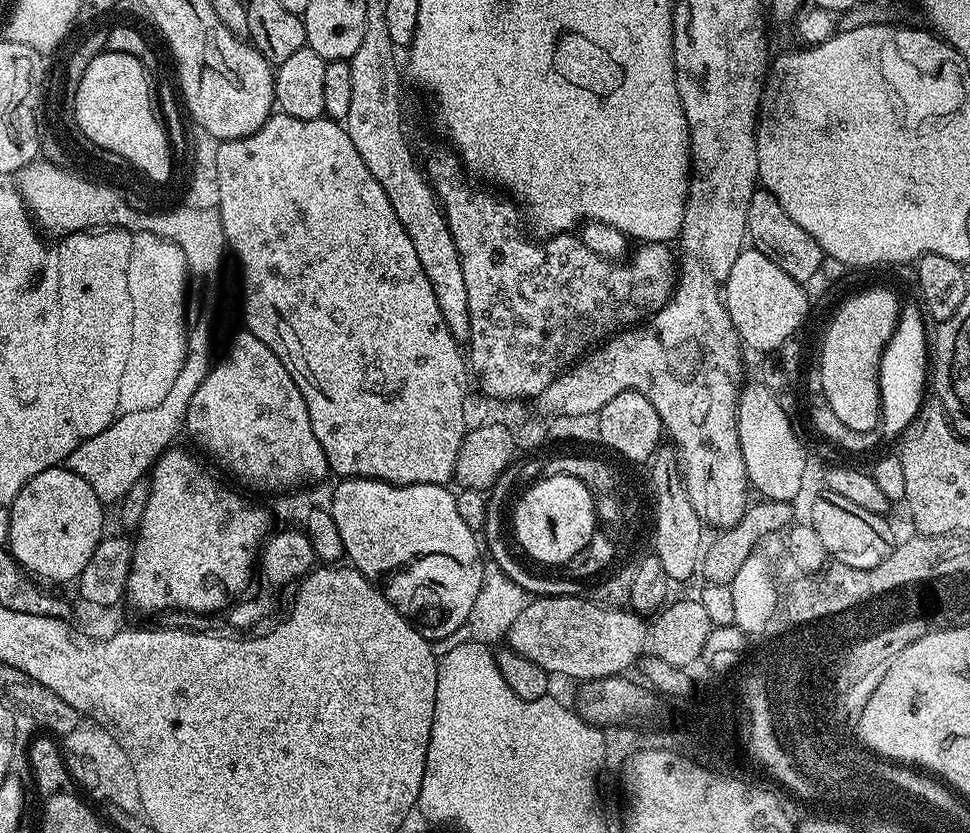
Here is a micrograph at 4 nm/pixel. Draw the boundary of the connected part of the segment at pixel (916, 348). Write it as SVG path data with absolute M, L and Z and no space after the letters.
M903 303L895 332L887 343L880 363L880 430L888 436L903 435L910 422L917 416L926 396L928 367L930 364L930 344L926 342L926 326L923 309L916 303Z

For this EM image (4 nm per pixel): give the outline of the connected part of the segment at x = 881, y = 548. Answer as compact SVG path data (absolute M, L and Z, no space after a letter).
M831 491L813 502L810 517L812 529L816 531L818 538L822 538L822 546L829 557L846 566L857 567L858 570L870 570L871 567L885 562L896 547L898 536L892 533L892 528L886 521L884 516L874 514L870 510L862 510L862 506L842 498L842 494L834 494Z

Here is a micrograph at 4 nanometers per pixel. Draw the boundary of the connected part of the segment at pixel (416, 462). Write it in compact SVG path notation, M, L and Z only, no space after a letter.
M277 111L268 117L258 131L250 134L246 138L237 140L222 140L217 143L217 162L215 166L216 182L218 190L218 211L220 213L222 230L227 240L227 247L240 252L241 260L244 261L244 271L248 283L248 320L247 331L261 340L286 366L290 378L298 386L302 398L306 398L306 410L310 410L310 426L314 426L314 438L318 438L318 446L326 454L326 462L333 473L337 472L337 477L347 478L357 476L358 478L370 478L371 480L385 480L388 484L442 484L447 485L455 477L456 463L458 462L458 450L464 441L466 425L464 425L464 391L470 384L470 368L466 363L465 353L462 351L461 341L456 339L456 335L446 326L446 318L442 316L442 310L438 306L438 298L434 296L434 286L430 284L430 278L426 278L426 270L422 270L422 262L418 262L418 253L414 250L414 242L410 242L410 234L398 222L398 214L394 214L394 206L390 206L390 198L386 198L386 190L366 170L366 162L362 162L362 154L354 150L354 142L350 142L350 134L344 129L343 123L339 120L329 120L324 116L319 116L313 120L303 120L302 118L290 118L285 112Z

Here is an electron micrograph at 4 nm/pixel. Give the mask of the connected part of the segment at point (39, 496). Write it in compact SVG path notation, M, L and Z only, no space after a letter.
M67 466L42 470L30 478L10 509L7 547L24 571L40 574L44 582L79 578L105 535L105 505Z

